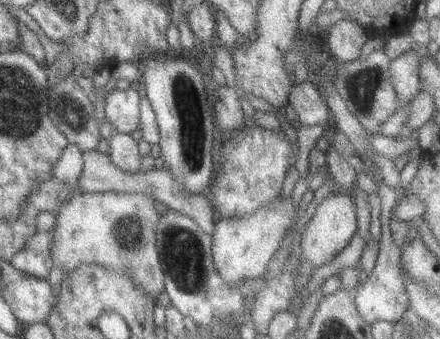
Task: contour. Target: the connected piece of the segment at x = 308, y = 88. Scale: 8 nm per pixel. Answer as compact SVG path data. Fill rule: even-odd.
M310 79L293 84L284 104L294 111L297 124L291 125L293 128L329 125L328 107L317 90L317 86Z

